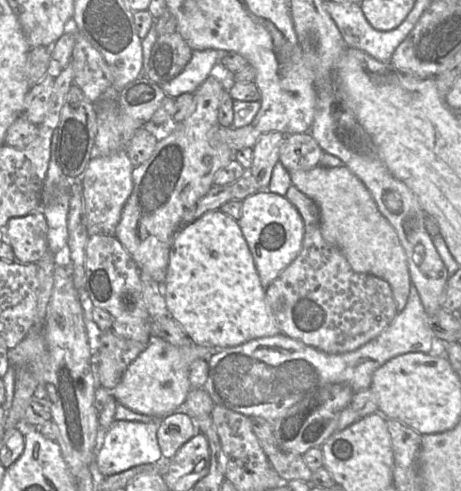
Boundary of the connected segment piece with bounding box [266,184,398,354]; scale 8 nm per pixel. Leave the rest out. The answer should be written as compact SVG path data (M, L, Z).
M293 184L288 188L285 197L303 219L304 238L298 256L266 289L267 304L282 334L328 354L354 351L377 337L397 315L391 287L382 278L354 272L340 249L324 240L320 211L313 200Z

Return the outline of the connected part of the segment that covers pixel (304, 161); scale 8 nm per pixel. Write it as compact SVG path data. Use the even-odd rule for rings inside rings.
M310 131L289 134L280 146L279 161L288 172L309 170L319 165L322 152Z

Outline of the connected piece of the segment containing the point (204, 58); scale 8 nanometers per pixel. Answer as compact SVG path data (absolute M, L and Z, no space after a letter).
M215 49L193 51L192 57L183 71L169 82L161 85L166 95L173 99L184 93L194 93L199 86L211 75L213 67L219 62L222 52Z

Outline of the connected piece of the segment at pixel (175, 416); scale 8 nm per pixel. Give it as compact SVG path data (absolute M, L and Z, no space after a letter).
M173 412L159 420L157 440L163 459L172 458L198 430L194 419L183 412Z

